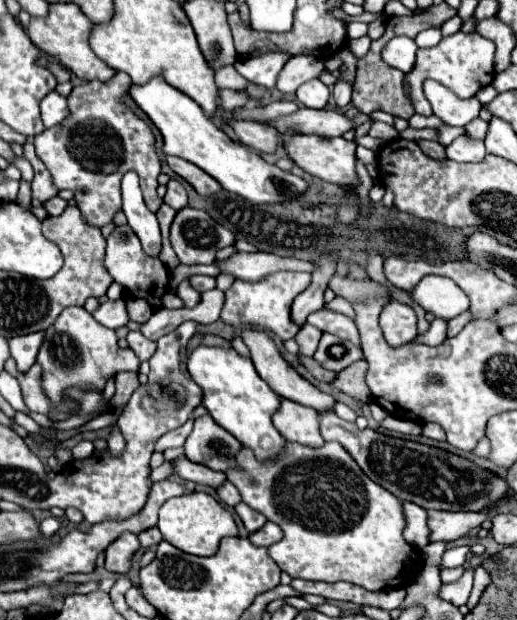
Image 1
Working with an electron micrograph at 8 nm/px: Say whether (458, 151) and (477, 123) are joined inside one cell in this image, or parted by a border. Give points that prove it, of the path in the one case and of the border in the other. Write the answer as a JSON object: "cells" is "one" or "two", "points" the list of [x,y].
{"cells":"two","points":[[465,133],[468,133],[471,137],[474,138],[485,139]]}

